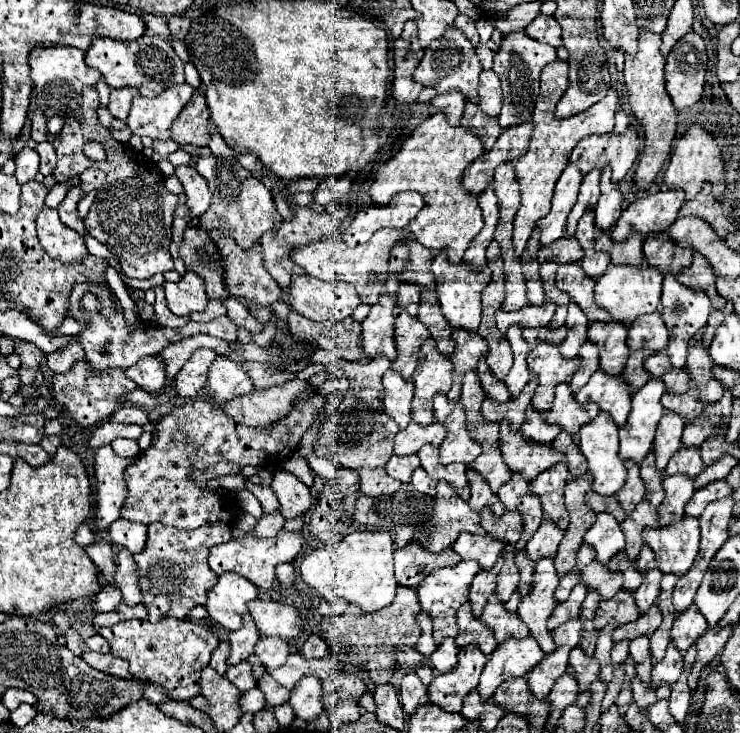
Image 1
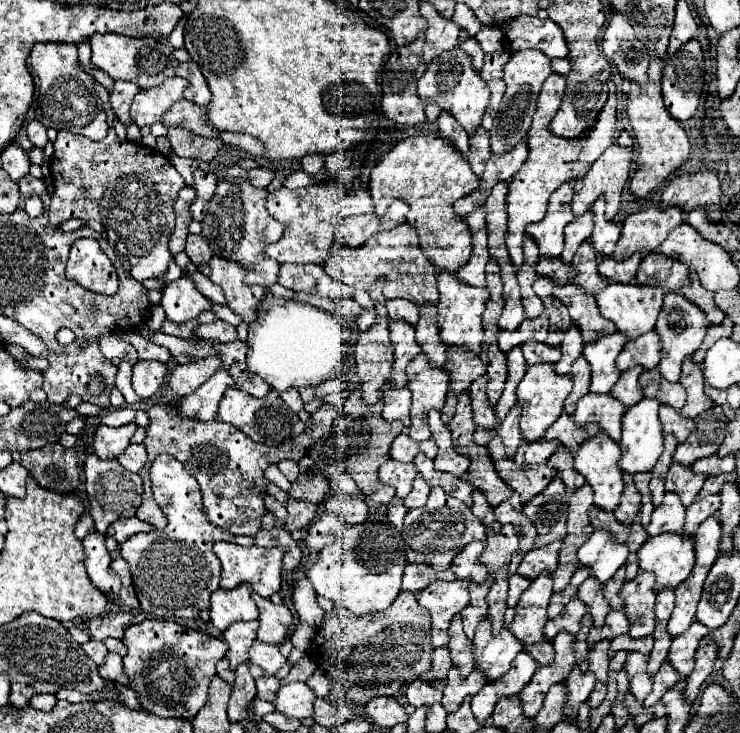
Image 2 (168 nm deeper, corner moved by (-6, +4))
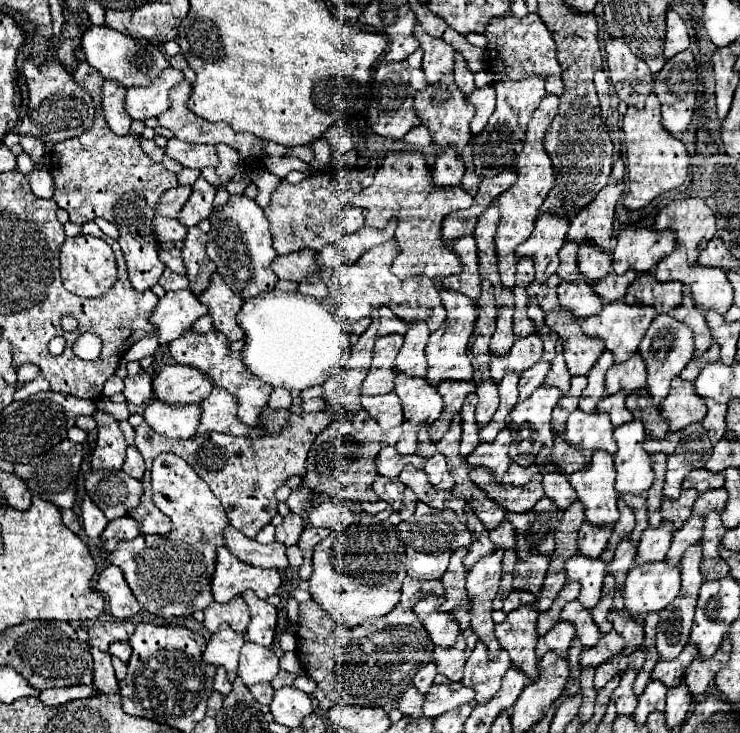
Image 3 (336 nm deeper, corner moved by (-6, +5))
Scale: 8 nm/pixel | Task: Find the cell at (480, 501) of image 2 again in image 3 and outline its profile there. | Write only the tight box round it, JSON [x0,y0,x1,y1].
[463,511,495,571]

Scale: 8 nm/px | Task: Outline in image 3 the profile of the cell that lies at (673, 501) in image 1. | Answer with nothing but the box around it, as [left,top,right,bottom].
[635,523,673,565]

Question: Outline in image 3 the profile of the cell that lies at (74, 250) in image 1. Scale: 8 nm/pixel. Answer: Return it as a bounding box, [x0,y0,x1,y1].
[49,61,177,289]

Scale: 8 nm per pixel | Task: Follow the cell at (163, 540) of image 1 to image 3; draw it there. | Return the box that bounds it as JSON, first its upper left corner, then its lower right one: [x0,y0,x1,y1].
[107,453,229,617]

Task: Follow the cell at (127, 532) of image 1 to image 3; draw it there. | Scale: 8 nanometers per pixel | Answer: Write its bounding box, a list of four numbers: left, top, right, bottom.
[101,517,139,541]

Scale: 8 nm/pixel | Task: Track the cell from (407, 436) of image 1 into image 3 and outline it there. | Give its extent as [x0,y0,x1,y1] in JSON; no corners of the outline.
[375,447,423,477]

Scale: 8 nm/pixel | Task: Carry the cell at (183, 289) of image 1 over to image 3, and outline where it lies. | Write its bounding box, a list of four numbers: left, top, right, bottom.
[149,291,207,345]

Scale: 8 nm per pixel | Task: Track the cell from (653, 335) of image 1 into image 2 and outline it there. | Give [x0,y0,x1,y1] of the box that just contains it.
[617,330,661,372]

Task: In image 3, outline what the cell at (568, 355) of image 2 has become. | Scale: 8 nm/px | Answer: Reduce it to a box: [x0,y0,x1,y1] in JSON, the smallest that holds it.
[543,355,571,395]

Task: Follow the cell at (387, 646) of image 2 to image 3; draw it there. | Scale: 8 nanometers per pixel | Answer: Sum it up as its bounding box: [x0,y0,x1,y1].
[295,601,435,711]

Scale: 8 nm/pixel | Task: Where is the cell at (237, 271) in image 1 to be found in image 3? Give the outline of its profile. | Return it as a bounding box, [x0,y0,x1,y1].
[199,273,243,341]

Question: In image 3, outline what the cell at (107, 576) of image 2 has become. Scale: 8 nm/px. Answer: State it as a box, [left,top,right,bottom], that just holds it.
[81,493,107,547]

